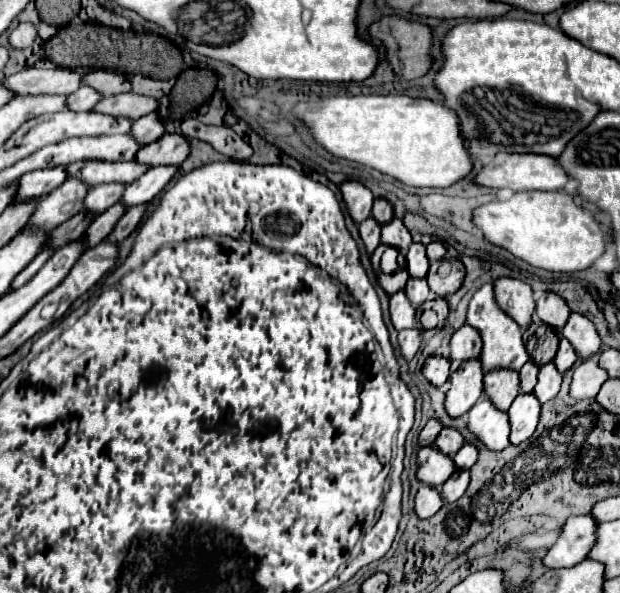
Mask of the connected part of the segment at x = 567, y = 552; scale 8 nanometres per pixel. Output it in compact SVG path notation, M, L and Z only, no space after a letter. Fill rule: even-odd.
M587 514L567 518L557 542L543 556L543 566L553 570L571 568L585 560L587 548L591 548L591 542L595 542L595 528L597 524Z

